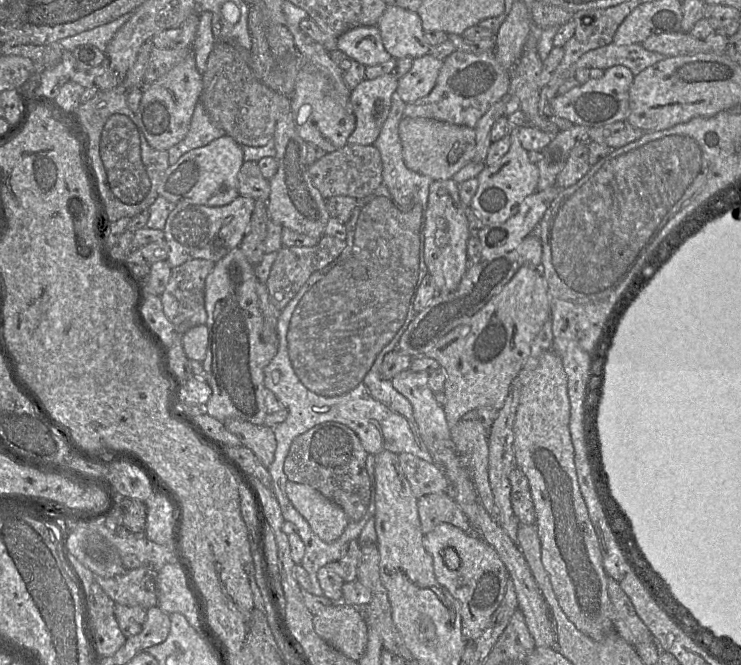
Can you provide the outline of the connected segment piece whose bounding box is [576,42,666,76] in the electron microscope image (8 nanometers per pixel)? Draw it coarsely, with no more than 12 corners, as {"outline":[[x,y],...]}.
{"outline":[[614,42],[584,53],[579,68],[626,66],[634,76],[666,56]]}

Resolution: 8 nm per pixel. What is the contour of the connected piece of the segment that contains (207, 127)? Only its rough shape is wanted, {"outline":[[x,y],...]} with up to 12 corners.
{"outline":[[203,104],[195,105],[186,136],[167,150],[169,164],[225,134]]}

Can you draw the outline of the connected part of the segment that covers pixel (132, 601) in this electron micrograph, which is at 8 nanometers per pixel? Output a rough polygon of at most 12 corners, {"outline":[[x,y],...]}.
{"outline":[[141,566],[95,581],[115,603],[158,604],[157,574]]}

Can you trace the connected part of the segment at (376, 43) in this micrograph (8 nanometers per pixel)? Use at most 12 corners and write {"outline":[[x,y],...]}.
{"outline":[[377,25],[337,37],[337,48],[366,67],[391,58]]}

